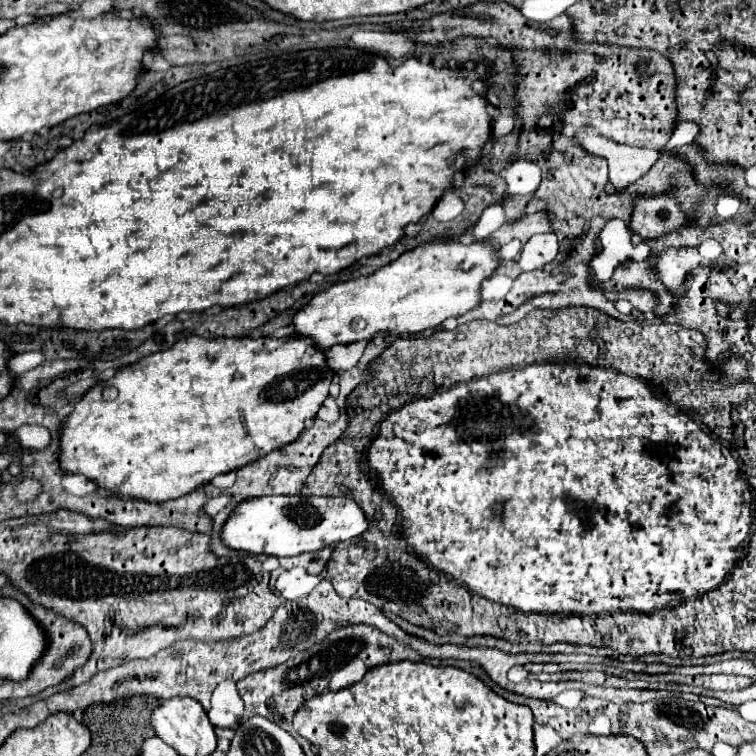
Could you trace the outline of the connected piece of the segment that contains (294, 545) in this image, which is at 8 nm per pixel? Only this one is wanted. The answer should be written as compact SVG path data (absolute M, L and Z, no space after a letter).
M263 496L239 504L225 522L221 538L225 546L251 554L297 556L357 538L367 528L369 520L363 510L355 504L355 500L345 496Z

